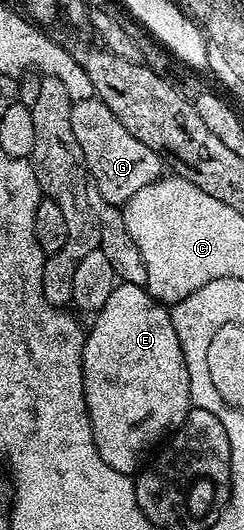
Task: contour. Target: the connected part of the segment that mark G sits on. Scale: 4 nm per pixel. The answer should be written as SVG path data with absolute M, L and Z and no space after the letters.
M74 100L71 110L71 134L75 134L75 142L79 142L79 150L83 150L86 173L92 183L99 186L99 194L107 198L107 202L123 206L143 186L154 184L163 175L163 161L156 152L151 151L135 134L127 134L127 126L107 110L102 100Z

